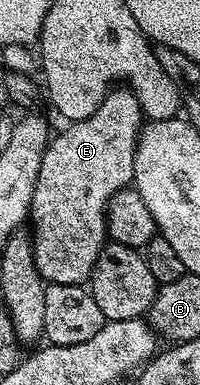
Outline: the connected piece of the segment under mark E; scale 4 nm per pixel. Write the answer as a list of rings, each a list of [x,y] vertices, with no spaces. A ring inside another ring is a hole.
[[[111,88],[102,103],[88,118],[71,122],[68,130],[52,137],[43,153],[37,184],[33,188],[29,209],[29,237],[33,260],[39,275],[47,284],[83,284],[88,281],[99,251],[105,245],[107,201],[118,190],[130,187],[135,177],[135,145],[145,117],[138,96],[128,88]]]

